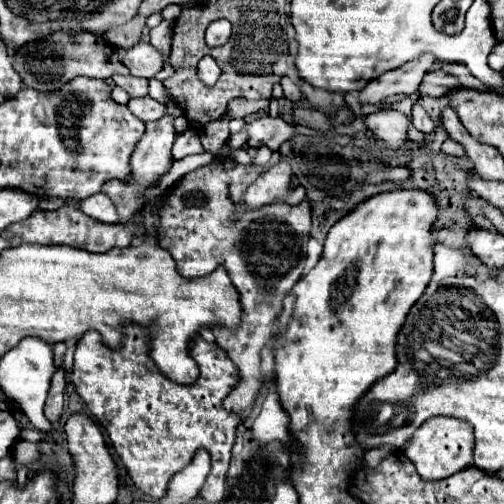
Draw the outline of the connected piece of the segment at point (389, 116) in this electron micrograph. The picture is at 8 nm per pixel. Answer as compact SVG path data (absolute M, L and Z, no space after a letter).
M376 111L366 115L366 127L390 147L400 147L406 139L408 119L400 111Z

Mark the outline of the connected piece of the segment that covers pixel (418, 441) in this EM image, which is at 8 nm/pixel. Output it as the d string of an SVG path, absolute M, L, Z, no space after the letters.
M430 417L426 419L426 423L422 423L422 427L418 427L410 443L406 443L404 455L416 465L416 471L422 479L438 481L458 473L462 467L472 465L472 449L474 429L470 427L470 423L450 417Z

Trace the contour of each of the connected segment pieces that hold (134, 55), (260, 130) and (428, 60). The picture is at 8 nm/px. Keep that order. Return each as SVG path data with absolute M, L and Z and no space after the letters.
M138 41L138 45L126 49L122 63L130 71L130 75L146 77L146 79L154 77L162 69L160 53L150 43L144 41Z
M270 115L254 119L248 125L248 145L250 147L262 147L268 145L272 151L276 151L284 141L288 141L290 137L294 137L294 129L296 125L286 123L282 117L272 119Z
M422 55L408 63L404 63L398 69L392 69L380 79L372 79L362 91L360 91L360 105L376 105L386 101L392 95L410 95L420 85L426 71L430 71L434 63L434 57Z

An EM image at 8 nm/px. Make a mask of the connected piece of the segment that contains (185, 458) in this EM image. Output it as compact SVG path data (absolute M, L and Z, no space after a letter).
M126 325L124 329L126 337L118 351L108 351L108 347L98 337L98 331L88 331L86 335L82 335L74 351L74 367L72 367L72 381L76 385L78 395L86 401L92 415L106 427L116 453L120 455L122 463L128 469L130 479L144 495L160 499L166 493L168 481L186 465L190 465L194 453L198 449L208 449L212 455L212 471L206 479L206 485L200 490L200 495L207 503L220 503L220 499L225 499L226 496L228 461L234 445L234 433L240 423L236 415L224 411L222 401L234 389L238 381L238 369L234 367L226 351L222 351L216 343L208 343L204 337L198 335L192 343L192 357L198 363L200 377L190 385L174 383L168 377L164 377L150 359L148 343L144 339L144 329L138 325Z

